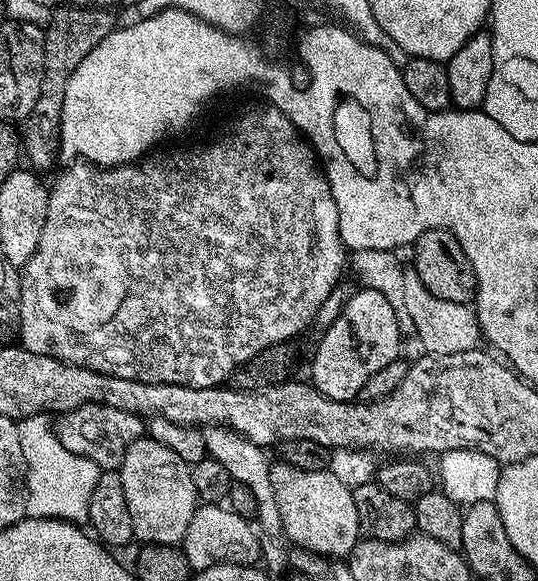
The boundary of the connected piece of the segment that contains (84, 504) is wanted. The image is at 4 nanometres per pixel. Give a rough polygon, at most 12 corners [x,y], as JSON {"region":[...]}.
{"region":[[45,415],[17,423],[25,509],[88,524],[102,468]]}

